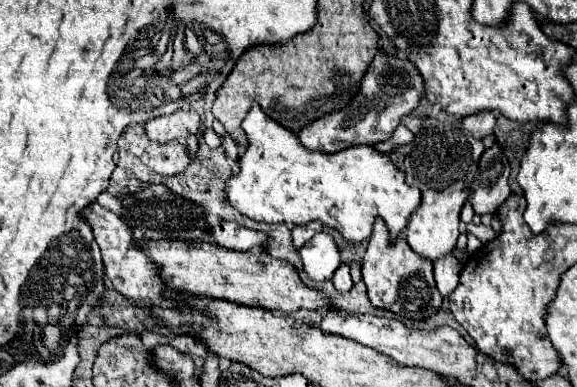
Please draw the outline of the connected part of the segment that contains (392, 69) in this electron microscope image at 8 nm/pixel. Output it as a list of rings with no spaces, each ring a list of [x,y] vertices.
[[[378,52],[370,62],[366,74],[362,76],[358,94],[342,110],[330,112],[314,120],[312,124],[304,126],[298,138],[310,150],[320,150],[328,154],[356,144],[374,146],[376,142],[384,142],[392,136],[402,116],[418,108],[422,96],[424,96],[424,80],[418,68],[412,64],[412,60],[388,52]]]

